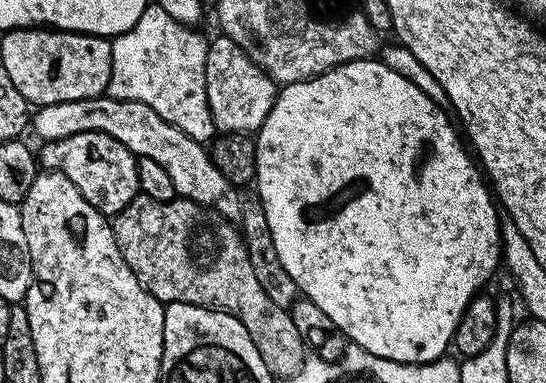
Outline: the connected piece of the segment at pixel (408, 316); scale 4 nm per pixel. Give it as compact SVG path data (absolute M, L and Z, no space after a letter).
M370 57L333 67L322 75L316 75L314 79L284 84L277 92L271 113L267 113L260 131L255 135L257 144L255 195L266 211L279 261L295 281L298 292L315 305L319 305L319 309L323 309L323 313L331 317L333 324L340 329L352 346L362 347L367 353L375 353L375 357L400 363L430 363L442 358L450 350L453 334L467 305L473 300L474 295L486 286L488 280L498 274L503 263L502 220L497 219L498 204L491 194L490 184L482 168L459 138L454 120L452 118L449 120L445 114L446 108L434 104L431 97L427 97L422 89L407 81L407 77L399 77L395 69L387 69L387 65L383 65L380 58Z

